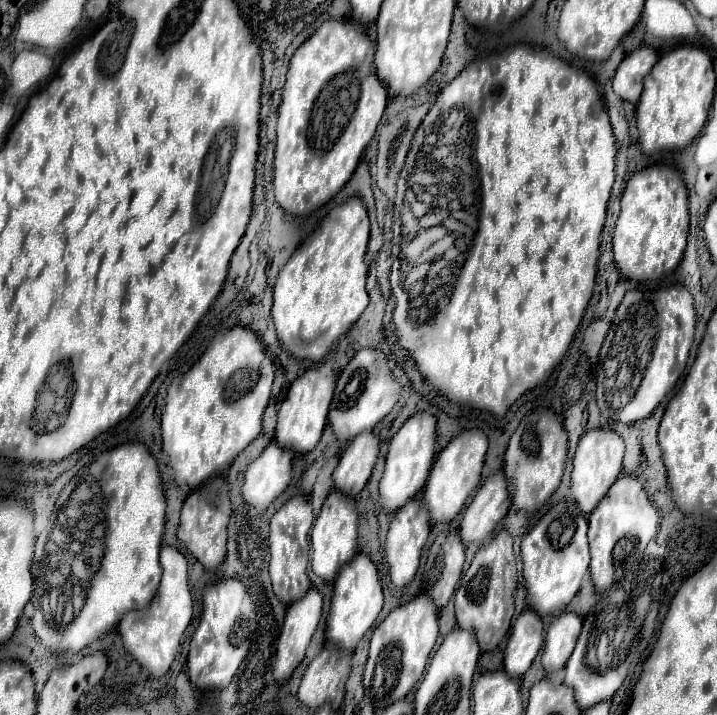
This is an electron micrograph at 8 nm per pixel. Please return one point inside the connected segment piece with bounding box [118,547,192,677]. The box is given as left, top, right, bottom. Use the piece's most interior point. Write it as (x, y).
(152, 636)

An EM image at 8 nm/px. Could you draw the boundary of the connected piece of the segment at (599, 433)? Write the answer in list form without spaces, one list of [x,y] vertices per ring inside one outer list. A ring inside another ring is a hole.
[[[592,429],[580,437],[576,455],[574,455],[574,469],[572,469],[572,495],[578,507],[590,515],[602,497],[608,493],[612,483],[618,479],[622,471],[622,457],[624,457],[624,441],[610,429]]]

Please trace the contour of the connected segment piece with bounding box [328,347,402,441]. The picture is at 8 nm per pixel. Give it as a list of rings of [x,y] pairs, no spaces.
[[[368,347],[360,349],[352,357],[352,361],[346,365],[346,369],[340,373],[340,377],[346,377],[346,381],[348,381],[358,371],[364,371],[366,379],[364,379],[364,387],[362,387],[358,399],[354,401],[354,405],[344,411],[334,401],[332,407],[330,407],[330,413],[328,413],[328,423],[334,429],[334,435],[338,437],[338,441],[352,441],[356,435],[360,435],[364,431],[372,431],[390,413],[390,409],[396,405],[396,401],[402,393],[402,385],[394,379],[392,371],[388,367],[388,361],[382,357],[380,351],[374,351],[374,349],[368,349]]]

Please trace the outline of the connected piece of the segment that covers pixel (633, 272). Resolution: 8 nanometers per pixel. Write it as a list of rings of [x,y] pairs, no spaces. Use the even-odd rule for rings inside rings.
[[[652,165],[630,177],[614,227],[614,261],[626,279],[652,281],[674,271],[688,237],[688,189],[674,167]]]

